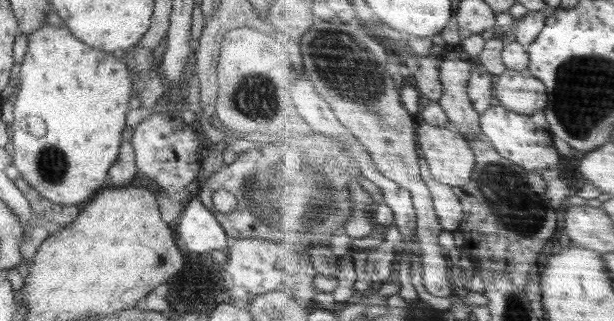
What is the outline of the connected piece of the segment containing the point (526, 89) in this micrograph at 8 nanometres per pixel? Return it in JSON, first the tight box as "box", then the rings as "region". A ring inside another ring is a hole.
{"box":[495,68,550,117],"region":[[[508,68],[495,85],[495,92],[503,107],[529,117],[546,111],[550,99],[548,86],[529,69],[518,71]]]}

